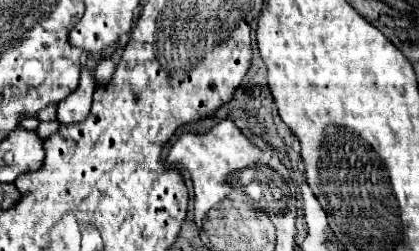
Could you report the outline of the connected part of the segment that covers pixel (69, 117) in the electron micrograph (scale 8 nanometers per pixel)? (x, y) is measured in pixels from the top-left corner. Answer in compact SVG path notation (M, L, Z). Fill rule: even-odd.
M87 70L81 72L79 86L57 104L57 122L59 124L75 124L83 122L91 110L91 96L95 92L95 80L97 84L105 84L111 76L95 76Z

